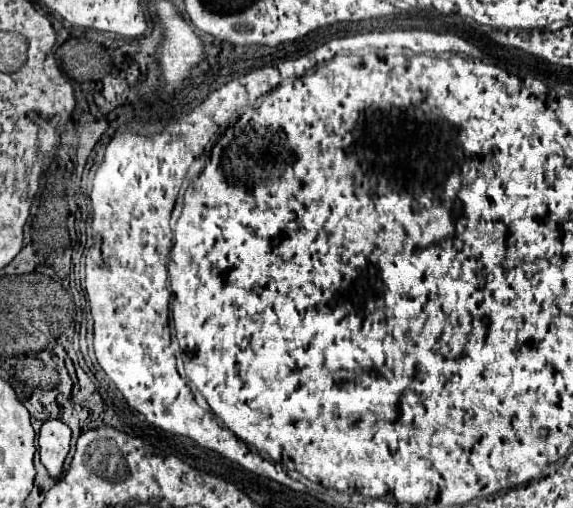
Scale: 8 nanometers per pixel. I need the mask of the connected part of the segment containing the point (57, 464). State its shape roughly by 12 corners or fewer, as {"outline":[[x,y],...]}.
{"outline":[[45,421],[39,431],[41,463],[59,477],[69,453],[71,429]]}

